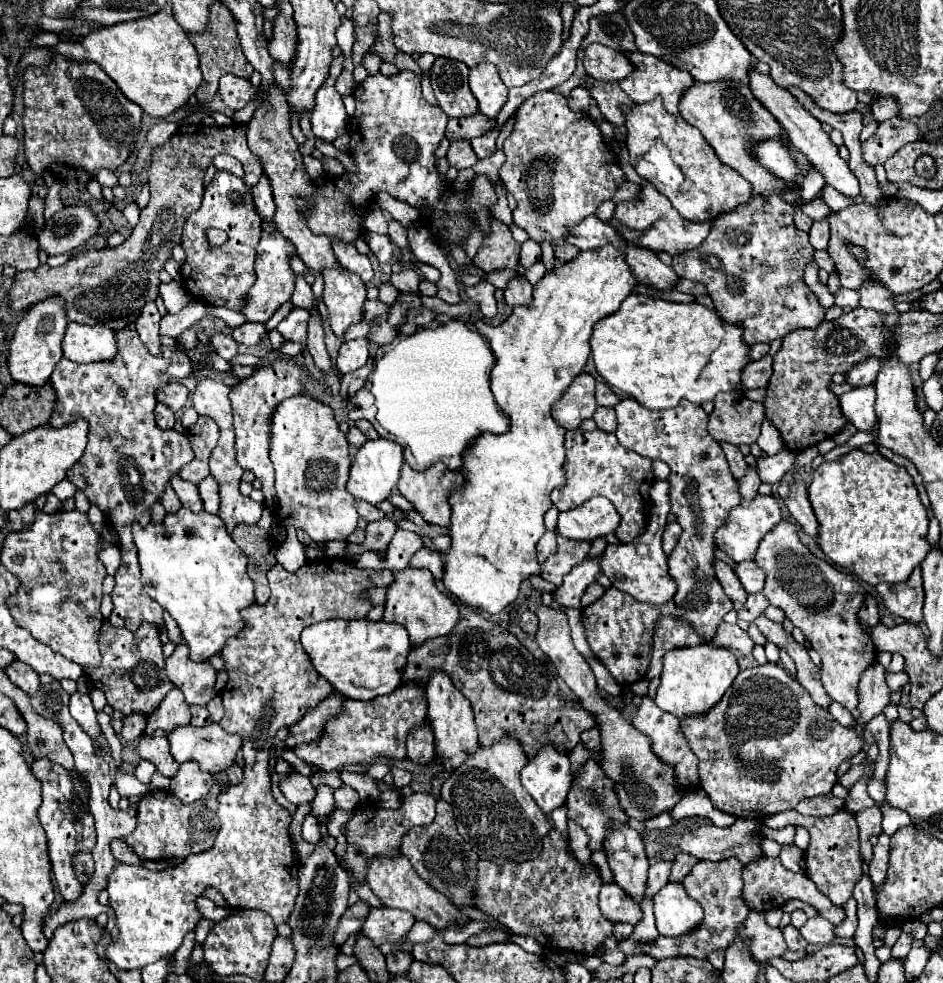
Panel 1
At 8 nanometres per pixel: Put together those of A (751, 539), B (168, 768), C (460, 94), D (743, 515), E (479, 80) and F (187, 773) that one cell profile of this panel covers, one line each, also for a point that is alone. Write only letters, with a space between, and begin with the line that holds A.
A D
B
C
E
F

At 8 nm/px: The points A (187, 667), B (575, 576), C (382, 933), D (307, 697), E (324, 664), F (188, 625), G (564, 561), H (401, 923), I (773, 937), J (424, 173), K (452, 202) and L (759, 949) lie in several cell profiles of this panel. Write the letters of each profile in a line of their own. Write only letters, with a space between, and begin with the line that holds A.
A
B
C H
D
E
F
G
I L
J K

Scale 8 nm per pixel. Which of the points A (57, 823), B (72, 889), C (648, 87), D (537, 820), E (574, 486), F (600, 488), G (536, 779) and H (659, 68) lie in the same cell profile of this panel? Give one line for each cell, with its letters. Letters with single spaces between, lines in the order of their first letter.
A B
C H
D
E F
G

